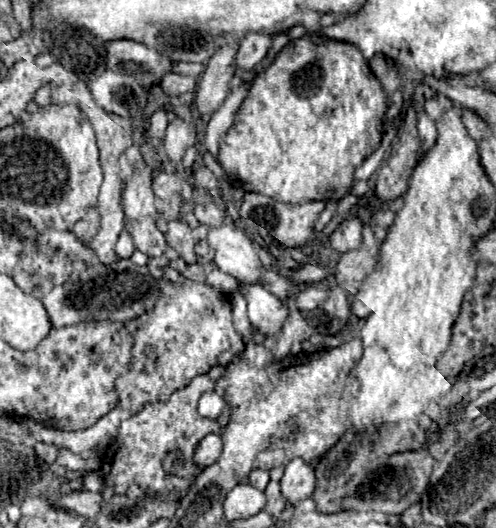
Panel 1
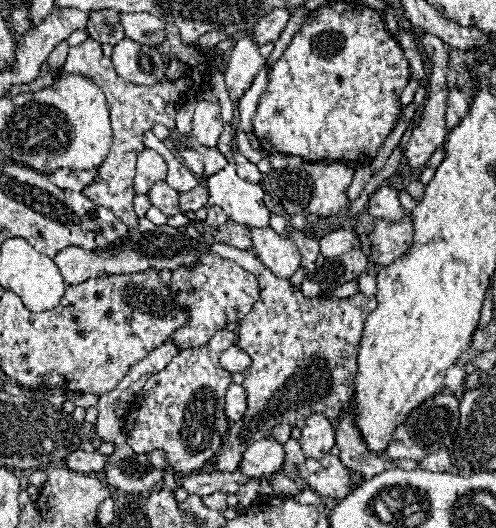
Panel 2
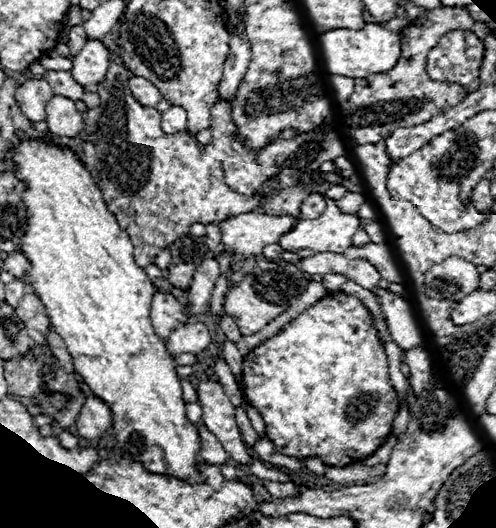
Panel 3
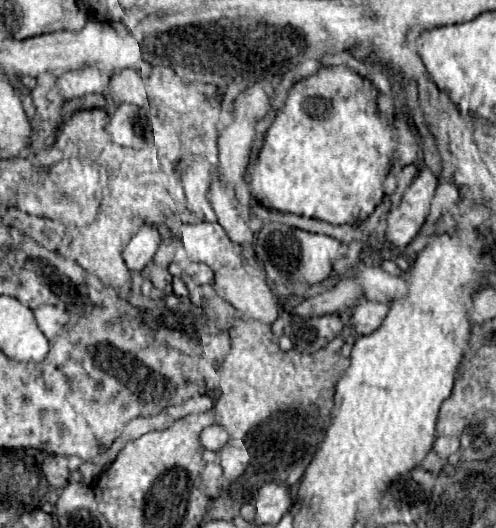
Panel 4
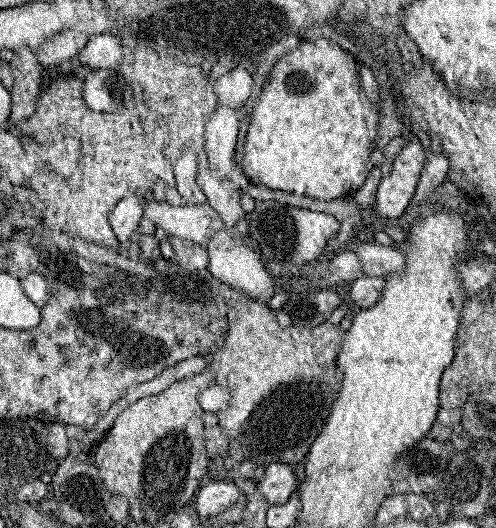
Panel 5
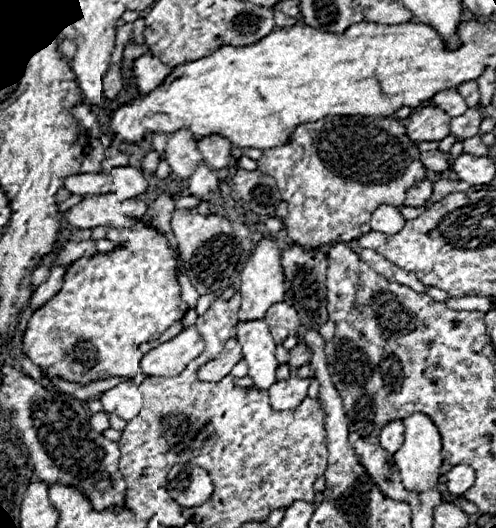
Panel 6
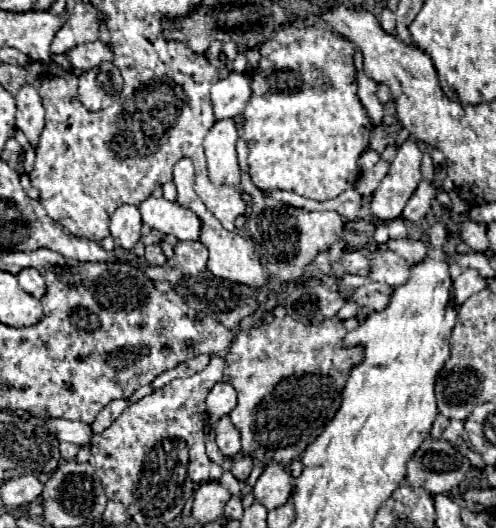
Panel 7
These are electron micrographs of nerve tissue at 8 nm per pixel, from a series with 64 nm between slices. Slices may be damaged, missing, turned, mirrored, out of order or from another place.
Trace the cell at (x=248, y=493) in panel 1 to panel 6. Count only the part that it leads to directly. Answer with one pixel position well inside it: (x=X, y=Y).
(x=476, y=171)

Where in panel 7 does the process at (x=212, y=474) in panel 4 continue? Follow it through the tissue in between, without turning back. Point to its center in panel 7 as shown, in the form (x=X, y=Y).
(x=228, y=438)

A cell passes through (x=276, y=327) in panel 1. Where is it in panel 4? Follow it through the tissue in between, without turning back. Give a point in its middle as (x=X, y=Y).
(x=253, y=297)

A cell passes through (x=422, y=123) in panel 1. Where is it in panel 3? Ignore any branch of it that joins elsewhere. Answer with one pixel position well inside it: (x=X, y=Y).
(x=210, y=451)

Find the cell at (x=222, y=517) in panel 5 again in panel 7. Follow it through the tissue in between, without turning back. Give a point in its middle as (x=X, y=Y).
(x=234, y=507)

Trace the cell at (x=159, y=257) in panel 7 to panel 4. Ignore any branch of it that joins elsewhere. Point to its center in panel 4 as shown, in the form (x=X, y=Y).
(x=162, y=279)

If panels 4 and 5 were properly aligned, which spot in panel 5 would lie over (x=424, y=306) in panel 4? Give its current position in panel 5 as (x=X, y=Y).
(x=420, y=276)

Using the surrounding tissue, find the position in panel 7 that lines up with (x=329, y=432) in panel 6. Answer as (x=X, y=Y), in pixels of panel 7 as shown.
(x=70, y=235)

